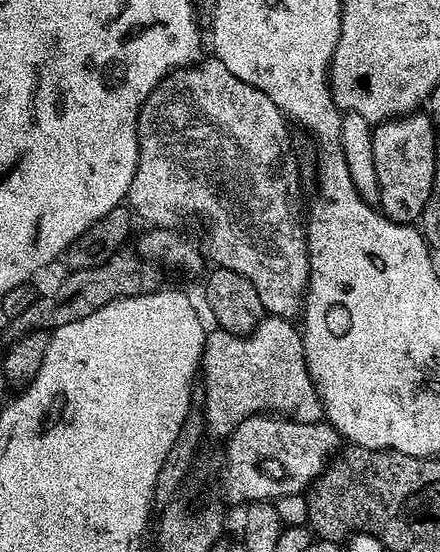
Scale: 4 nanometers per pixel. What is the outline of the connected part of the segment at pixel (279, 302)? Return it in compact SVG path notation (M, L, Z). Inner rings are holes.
M214 58L204 59L198 66L177 68L174 72L168 72L151 93L145 98L145 102L139 107L139 125L137 126L137 138L139 139L139 165L133 174L133 182L127 191L127 197L131 203L130 209L136 217L148 220L148 225L155 228L166 228L168 230L176 227L175 223L181 218L189 218L193 212L211 212L211 220L215 224L207 228L202 247L205 249L205 256L212 261L212 265L224 268L225 270L237 270L241 278L249 278L253 282L253 290L257 290L257 298L261 298L261 306L264 313L280 316L282 320L294 321L302 313L307 291L307 260L303 260L303 239L301 230L304 225L295 217L295 198L299 192L299 176L295 173L295 164L283 159L287 156L287 128L288 121L285 119L279 107L273 103L267 95L253 86L243 88L241 78L229 70L221 61ZM183 188L191 188L191 200L179 200L183 196Z

